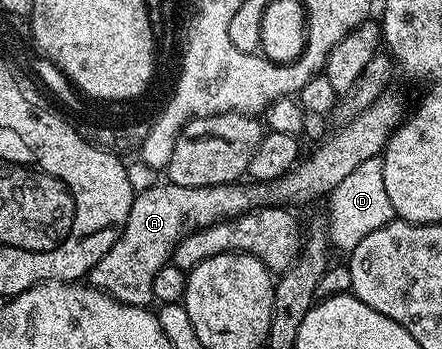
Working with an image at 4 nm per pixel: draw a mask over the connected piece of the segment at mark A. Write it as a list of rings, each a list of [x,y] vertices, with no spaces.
[[[387,90],[363,113],[347,121],[335,134],[325,139],[316,152],[296,164],[286,172],[280,180],[262,182],[253,192],[245,188],[245,183],[217,184],[207,188],[192,186],[176,186],[169,182],[154,184],[135,195],[132,210],[128,210],[128,222],[120,234],[120,238],[92,266],[88,274],[88,283],[92,288],[108,293],[122,304],[147,307],[154,300],[152,294],[152,278],[156,278],[156,270],[171,263],[174,248],[195,228],[210,228],[219,220],[231,220],[234,216],[243,216],[258,206],[295,206],[306,204],[317,196],[329,197],[352,170],[356,170],[362,162],[373,156],[381,156],[386,148],[390,135],[398,129],[407,115],[408,108],[402,105],[398,96]]]

